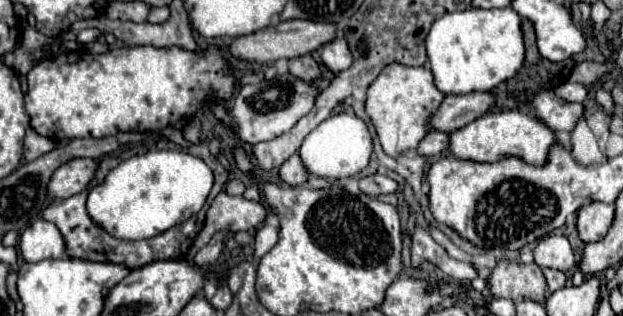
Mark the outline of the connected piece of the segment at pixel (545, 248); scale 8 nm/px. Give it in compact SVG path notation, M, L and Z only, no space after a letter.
M545 236L535 248L535 264L569 272L575 266L575 254L565 236Z

